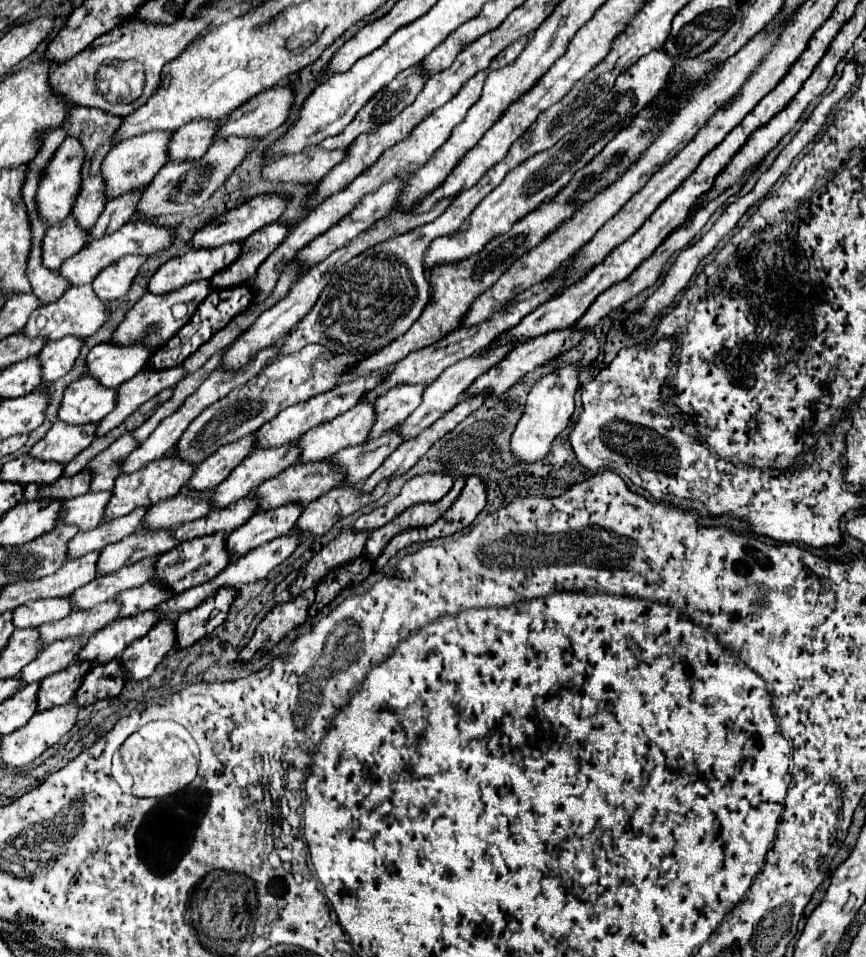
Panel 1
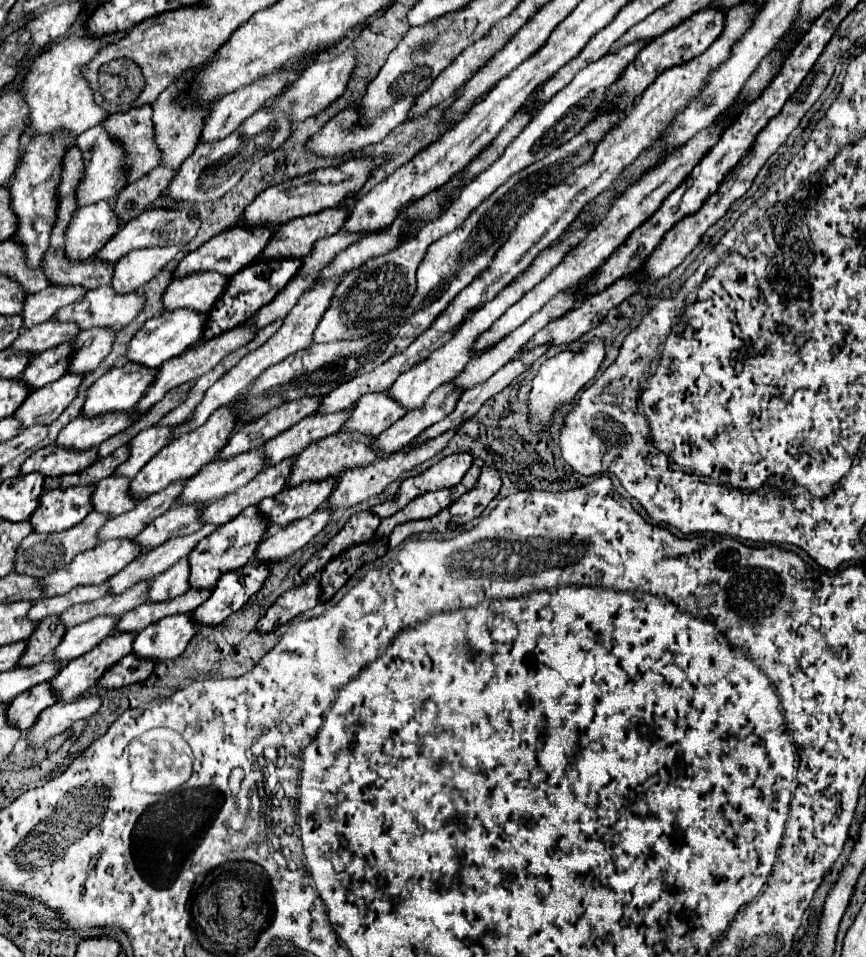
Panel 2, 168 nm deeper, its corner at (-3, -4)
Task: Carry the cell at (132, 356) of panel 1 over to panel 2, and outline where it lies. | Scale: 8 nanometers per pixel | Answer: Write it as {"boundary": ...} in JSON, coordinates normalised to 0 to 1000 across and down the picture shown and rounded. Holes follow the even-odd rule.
{"boundary":[[[202,324],[202,326],[186,326],[184,330],[170,334],[165,343],[156,349],[156,355],[149,359],[149,378],[165,380],[170,385],[184,385],[195,374],[211,370],[218,362],[230,357],[237,347],[241,326],[221,326],[221,324]]]}

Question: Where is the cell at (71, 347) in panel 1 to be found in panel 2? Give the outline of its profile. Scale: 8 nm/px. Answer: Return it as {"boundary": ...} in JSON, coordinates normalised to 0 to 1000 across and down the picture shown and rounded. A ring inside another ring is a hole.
{"boundary":[[[100,343],[84,355],[89,368],[82,374],[80,389],[107,389],[128,368],[133,357],[130,343]]]}

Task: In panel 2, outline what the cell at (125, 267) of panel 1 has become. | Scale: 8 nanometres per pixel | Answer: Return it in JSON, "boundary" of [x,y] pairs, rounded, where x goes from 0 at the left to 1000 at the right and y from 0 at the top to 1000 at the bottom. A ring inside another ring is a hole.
{"boundary":[[[200,255],[193,259],[165,259],[161,263],[151,263],[151,268],[142,268],[142,272],[133,276],[133,288],[128,295],[130,303],[137,307],[158,305],[191,276],[197,274],[209,259],[209,255]]]}

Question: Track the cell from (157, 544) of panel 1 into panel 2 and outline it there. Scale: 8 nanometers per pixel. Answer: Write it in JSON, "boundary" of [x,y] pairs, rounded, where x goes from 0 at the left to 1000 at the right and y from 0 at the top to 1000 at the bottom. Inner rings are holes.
{"boundary":[[[202,527],[191,537],[179,541],[156,562],[156,566],[165,573],[179,573],[200,560],[227,556],[234,550],[234,548],[230,548],[230,535],[234,535],[234,533],[225,531],[225,527]]]}

